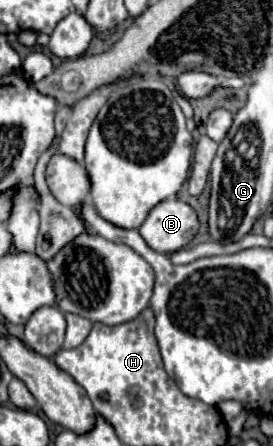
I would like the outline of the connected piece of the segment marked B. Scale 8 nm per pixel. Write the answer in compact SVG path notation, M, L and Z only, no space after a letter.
M170 198L152 208L152 214L148 214L144 226L140 226L140 234L152 250L172 254L188 246L198 234L198 228L196 210L182 200Z

